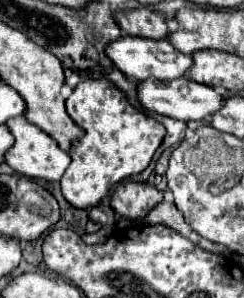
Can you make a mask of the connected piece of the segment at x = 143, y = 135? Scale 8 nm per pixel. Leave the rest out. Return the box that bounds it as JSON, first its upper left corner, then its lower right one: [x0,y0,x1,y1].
[60,81,166,209]

